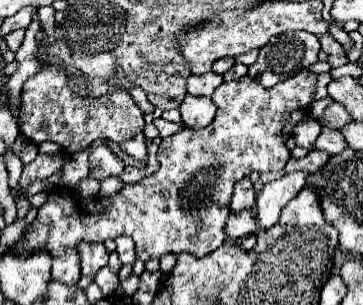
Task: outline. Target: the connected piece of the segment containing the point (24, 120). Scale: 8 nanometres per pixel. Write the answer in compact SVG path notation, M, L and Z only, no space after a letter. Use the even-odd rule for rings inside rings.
M45 66L23 84L21 102L23 110L19 118L19 128L21 134L33 140L35 144L55 142L67 154L75 154L87 148L95 138L105 138L109 142L119 144L125 154L137 160L147 158L143 112L135 106L127 90L115 90L113 94L101 98L83 98L69 88L65 70L61 70L59 66Z

